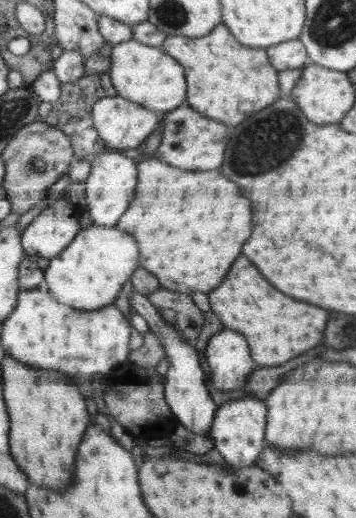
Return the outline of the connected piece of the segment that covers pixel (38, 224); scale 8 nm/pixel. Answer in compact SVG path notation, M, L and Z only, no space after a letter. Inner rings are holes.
M63 198L47 205L22 231L27 257L51 260L63 253L81 229L75 217L79 209Z

